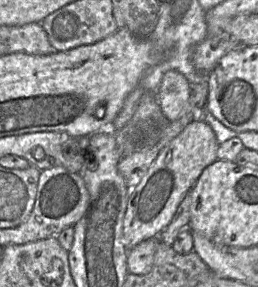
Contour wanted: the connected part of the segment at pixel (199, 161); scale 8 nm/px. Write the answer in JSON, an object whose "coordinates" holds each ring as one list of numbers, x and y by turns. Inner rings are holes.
{"coordinates":[[193,120,159,152,141,181,130,188,123,220,123,242,128,251,145,240,158,237,202,171,218,160,218,147,211,126,202,120]]}

